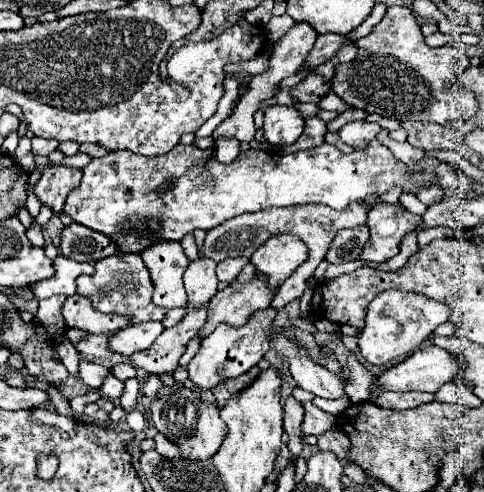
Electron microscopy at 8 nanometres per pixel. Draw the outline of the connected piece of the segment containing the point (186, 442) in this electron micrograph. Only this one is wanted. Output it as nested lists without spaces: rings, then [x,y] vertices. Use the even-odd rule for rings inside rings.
[[[187,387],[155,397],[155,401],[151,401],[151,421],[169,441],[179,445],[181,457],[191,461],[205,461],[213,457],[227,435],[227,425],[219,417],[219,407],[215,403],[201,401],[199,393],[189,391]],[[191,405],[197,405],[197,411]]]

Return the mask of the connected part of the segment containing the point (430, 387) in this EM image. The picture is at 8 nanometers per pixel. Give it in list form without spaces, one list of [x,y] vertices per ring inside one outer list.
[[[427,347],[405,361],[383,371],[379,387],[383,391],[427,391],[435,393],[443,383],[459,373],[459,361],[439,347]]]

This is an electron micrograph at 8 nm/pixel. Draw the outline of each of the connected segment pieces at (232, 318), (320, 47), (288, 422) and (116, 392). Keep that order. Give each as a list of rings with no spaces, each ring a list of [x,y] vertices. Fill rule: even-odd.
[[[255,273],[255,277],[247,283],[229,283],[227,289],[217,291],[217,295],[209,303],[209,315],[205,327],[199,331],[201,337],[207,337],[215,331],[219,323],[227,323],[233,327],[241,327],[247,323],[249,315],[267,309],[277,291],[271,291],[267,283],[263,283],[263,275]]]
[[[327,33],[327,35],[319,35],[313,49],[309,51],[307,59],[305,59],[305,67],[315,69],[319,65],[323,65],[325,61],[333,59],[337,49],[343,45],[343,41],[347,39],[347,35],[335,35],[335,33]]]
[[[289,397],[285,401],[285,415],[283,415],[283,429],[287,431],[289,435],[289,441],[287,441],[287,447],[291,451],[291,455],[299,455],[301,449],[303,449],[303,443],[301,443],[301,421],[303,421],[303,405]]]
[[[109,373],[101,385],[101,393],[107,397],[107,399],[117,399],[123,395],[123,381],[119,381],[113,373]]]

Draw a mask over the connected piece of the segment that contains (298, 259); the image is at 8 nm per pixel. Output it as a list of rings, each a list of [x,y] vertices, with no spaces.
[[[271,235],[251,257],[257,271],[269,277],[273,287],[279,287],[307,259],[307,245],[295,235]]]

